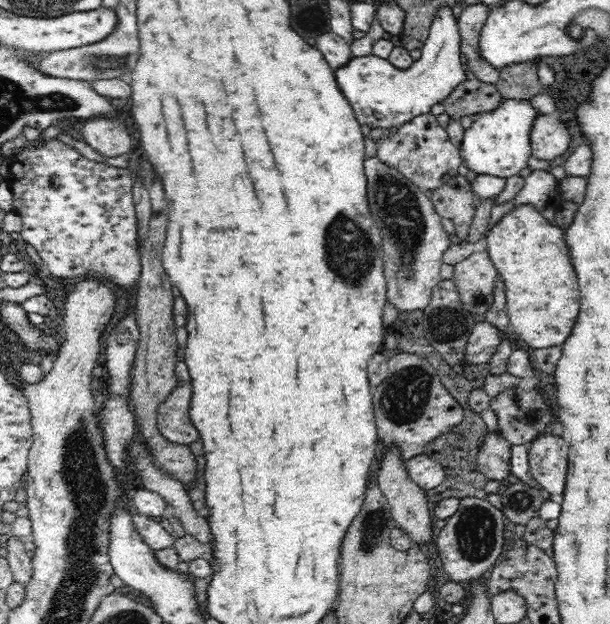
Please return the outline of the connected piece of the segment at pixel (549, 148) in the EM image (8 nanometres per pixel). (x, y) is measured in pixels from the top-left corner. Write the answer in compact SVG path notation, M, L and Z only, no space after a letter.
M557 114L537 116L531 128L532 156L546 161L562 156L571 144L571 135Z

